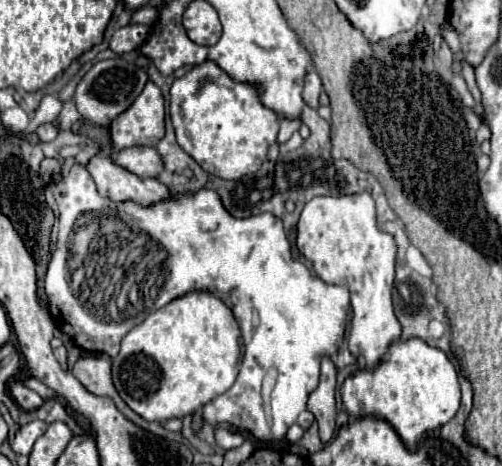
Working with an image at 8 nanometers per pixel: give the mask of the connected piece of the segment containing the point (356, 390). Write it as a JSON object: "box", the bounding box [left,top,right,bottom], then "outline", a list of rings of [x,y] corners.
{"box":[342,339,460,447],"outline":[[[408,339],[408,341],[394,341],[390,345],[388,357],[372,371],[360,369],[354,377],[346,379],[342,385],[342,401],[352,419],[362,417],[380,417],[392,425],[406,447],[414,447],[428,431],[434,431],[448,423],[458,407],[460,407],[460,383],[454,365],[446,357],[444,351],[426,345],[422,339]]]}

